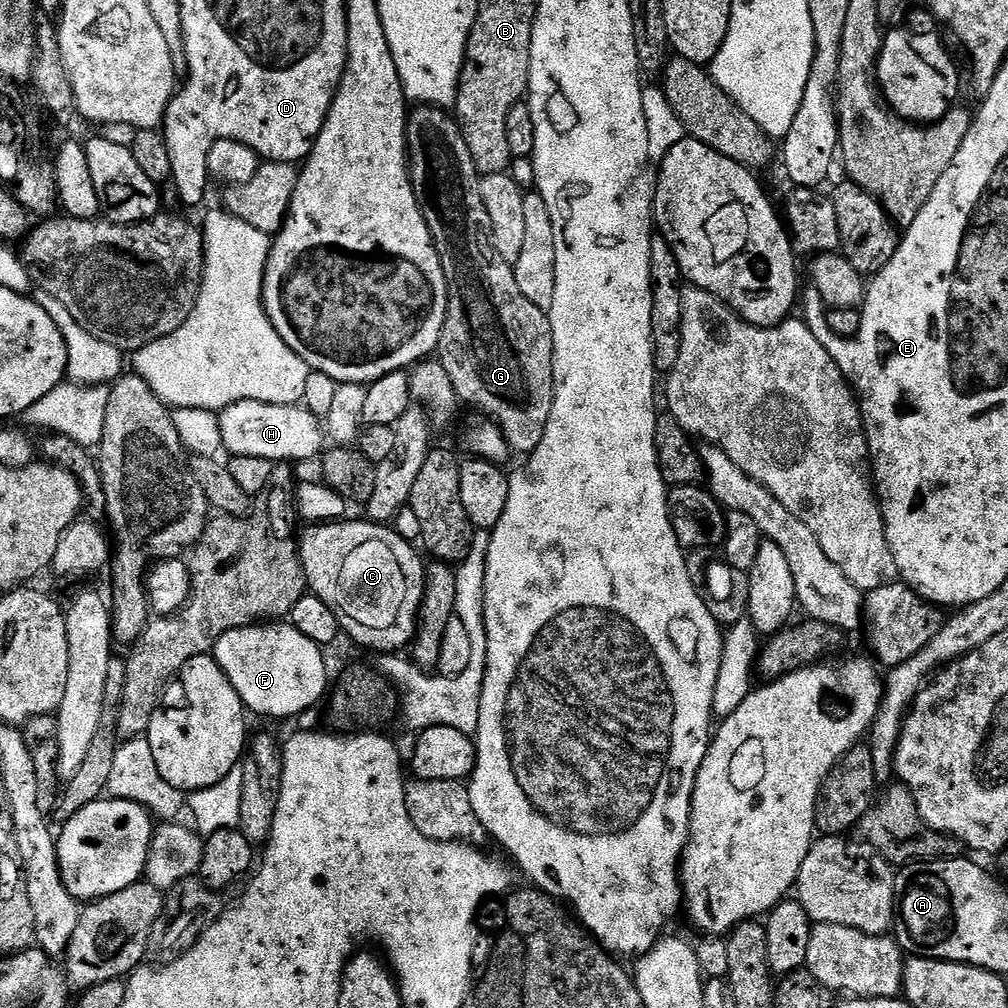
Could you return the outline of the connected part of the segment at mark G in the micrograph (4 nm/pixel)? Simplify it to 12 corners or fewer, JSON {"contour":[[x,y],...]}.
{"contour":[[408,113],[410,183],[448,283],[438,361],[531,454],[554,406],[548,313],[492,245],[470,146]]}

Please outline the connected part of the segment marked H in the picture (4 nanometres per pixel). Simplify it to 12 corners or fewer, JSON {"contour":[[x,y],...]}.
{"contour":[[239,400],[218,416],[227,455],[319,457],[307,408]]}

